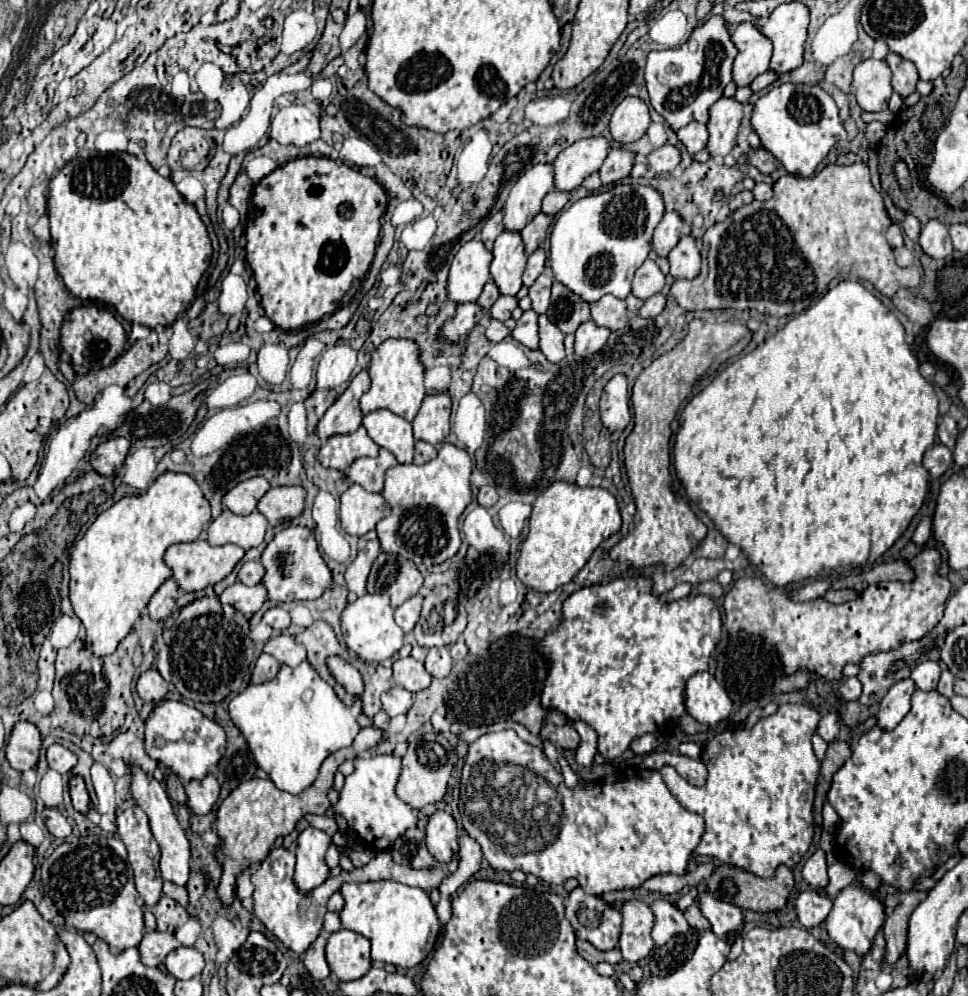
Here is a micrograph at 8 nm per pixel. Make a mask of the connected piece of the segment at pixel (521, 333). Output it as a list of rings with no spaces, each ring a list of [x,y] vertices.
[[[528,310],[522,314],[522,318],[516,322],[516,328],[512,330],[512,338],[530,350],[538,350],[538,322],[536,320],[538,320],[538,314],[534,310]]]

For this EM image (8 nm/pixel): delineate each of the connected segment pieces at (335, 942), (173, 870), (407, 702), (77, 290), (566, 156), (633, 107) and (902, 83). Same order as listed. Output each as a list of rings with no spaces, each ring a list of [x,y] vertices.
[[[338,930],[328,938],[326,960],[338,980],[358,980],[366,976],[372,966],[370,942],[352,930]]]
[[[126,764],[126,772],[132,776],[130,794],[136,800],[136,804],[148,814],[152,834],[154,834],[158,846],[160,846],[160,852],[162,852],[162,858],[160,858],[162,878],[164,880],[170,880],[170,882],[174,882],[178,886],[186,886],[188,876],[190,876],[190,844],[188,844],[186,832],[178,824],[178,818],[174,814],[174,808],[170,804],[170,798],[168,798],[166,790],[162,788],[160,782],[156,782],[148,772],[144,772],[136,764]]]
[[[394,686],[382,694],[382,710],[392,718],[398,714],[406,714],[410,706],[412,706],[412,694],[400,686]]]
[[[82,152],[74,156],[52,180],[50,180],[50,194],[48,194],[48,216],[50,216],[50,232],[52,232],[52,248],[54,248],[54,262],[56,270],[62,276],[66,288],[80,300],[102,300],[118,310],[118,314],[132,322],[142,324],[148,328],[156,326],[172,326],[180,312],[188,310],[196,298],[196,286],[206,272],[210,258],[212,258],[212,244],[208,238],[208,230],[200,220],[196,206],[186,202],[184,196],[176,190],[170,178],[160,176],[148,162],[138,160],[128,152],[114,152],[114,154],[100,154],[100,152]]]
[[[586,138],[564,148],[554,166],[554,188],[562,192],[576,190],[584,178],[598,172],[608,154],[606,138]]]
[[[636,96],[624,98],[610,118],[610,134],[618,146],[636,142],[646,134],[648,126],[650,126],[648,106]]]
[[[888,54],[884,58],[884,62],[892,70],[892,88],[894,88],[894,92],[898,92],[902,98],[910,96],[916,88],[916,82],[918,82],[916,66],[910,60],[900,58],[898,54]]]

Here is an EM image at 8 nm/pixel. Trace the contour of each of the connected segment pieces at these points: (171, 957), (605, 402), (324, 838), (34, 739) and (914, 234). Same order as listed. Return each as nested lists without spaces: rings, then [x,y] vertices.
[[[180,946],[178,950],[166,956],[166,970],[174,974],[178,980],[190,980],[202,974],[204,958],[196,948]]]
[[[616,374],[604,388],[600,398],[602,424],[610,430],[624,430],[630,422],[630,396],[626,388],[626,376]]]
[[[306,828],[300,832],[296,842],[292,844],[292,850],[296,854],[296,872],[294,872],[294,884],[302,892],[310,892],[316,886],[320,886],[330,870],[326,866],[326,850],[332,844],[332,838],[316,828]]]
[[[18,722],[6,744],[6,760],[18,772],[36,770],[40,760],[42,736],[38,728],[30,722]]]
[[[906,214],[904,222],[902,222],[902,230],[904,230],[904,234],[906,234],[910,240],[916,242],[918,236],[920,236],[920,222],[918,222],[918,218],[912,216],[912,214]]]

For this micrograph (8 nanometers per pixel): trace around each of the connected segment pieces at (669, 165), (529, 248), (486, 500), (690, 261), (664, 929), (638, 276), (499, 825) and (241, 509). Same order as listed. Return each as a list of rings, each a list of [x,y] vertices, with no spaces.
[[[664,144],[648,154],[648,170],[654,172],[656,178],[662,174],[670,174],[678,164],[680,164],[680,152],[670,144]]]
[[[538,214],[520,234],[522,234],[522,240],[524,240],[524,250],[526,254],[532,254],[538,244],[546,238],[546,230],[552,222],[552,216],[546,216],[546,214]]]
[[[482,486],[480,492],[478,492],[478,498],[476,498],[476,500],[478,500],[480,506],[490,508],[490,506],[494,506],[494,504],[498,502],[498,492],[496,492],[494,486]]]
[[[684,236],[676,248],[670,250],[668,254],[670,262],[670,276],[680,280],[680,278],[696,278],[700,272],[700,252],[696,248],[696,242],[692,236]]]
[[[660,898],[660,900],[654,900],[650,904],[652,912],[654,912],[654,926],[652,926],[652,940],[662,946],[666,944],[672,936],[676,934],[688,934],[690,932],[690,926],[684,918],[684,914],[672,906],[668,900]]]
[[[648,258],[634,274],[632,294],[640,300],[646,300],[646,298],[658,294],[662,288],[664,288],[664,274],[658,268],[658,264],[652,258]]]
[[[512,728],[484,734],[476,742],[470,744],[468,756],[466,756],[466,764],[462,768],[462,780],[460,780],[460,814],[462,814],[464,830],[482,846],[484,858],[490,862],[490,866],[494,870],[506,870],[506,872],[522,870],[524,874],[534,874],[536,878],[540,878],[540,880],[544,880],[548,884],[564,884],[566,880],[576,878],[580,882],[580,888],[586,894],[594,894],[594,896],[602,896],[602,894],[614,892],[614,890],[634,890],[634,888],[638,888],[644,880],[648,880],[654,874],[666,874],[666,872],[684,874],[686,866],[688,866],[688,860],[690,860],[690,854],[698,846],[698,842],[700,842],[700,838],[704,834],[704,818],[694,814],[694,812],[690,812],[690,810],[686,810],[676,800],[676,796],[664,784],[660,772],[648,770],[648,768],[626,768],[626,770],[614,772],[610,776],[604,776],[604,786],[600,782],[592,782],[592,780],[580,778],[580,786],[578,788],[568,788],[564,784],[562,774],[546,758],[542,748],[520,740],[518,734]]]
[[[250,478],[250,480],[240,482],[238,486],[234,486],[234,490],[230,490],[226,494],[226,498],[222,498],[222,502],[234,514],[246,516],[246,514],[252,514],[256,510],[258,500],[268,490],[270,490],[270,484],[266,482],[266,478]]]

